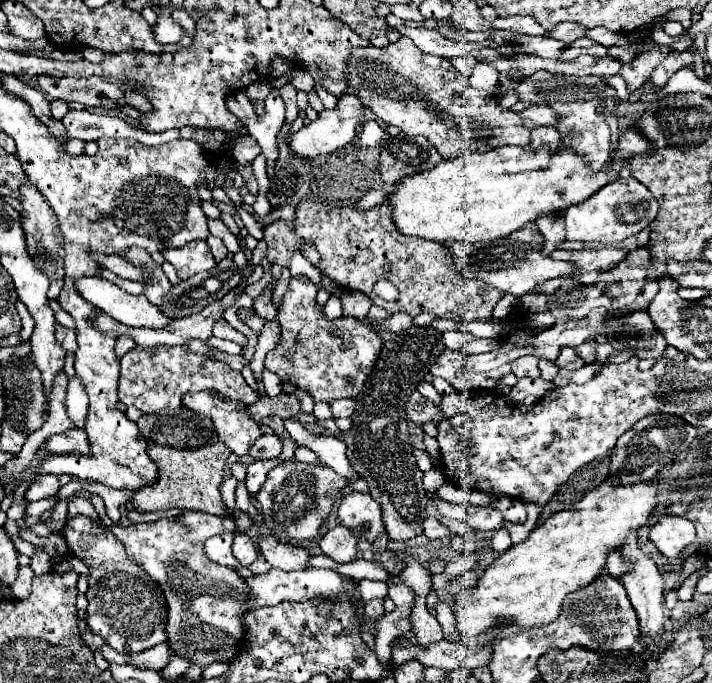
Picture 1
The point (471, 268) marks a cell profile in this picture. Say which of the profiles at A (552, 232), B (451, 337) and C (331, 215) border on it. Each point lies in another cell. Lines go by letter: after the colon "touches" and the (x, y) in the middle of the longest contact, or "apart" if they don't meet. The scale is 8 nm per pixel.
A: touches (543, 240)
B: apart
C: touches (467, 277)

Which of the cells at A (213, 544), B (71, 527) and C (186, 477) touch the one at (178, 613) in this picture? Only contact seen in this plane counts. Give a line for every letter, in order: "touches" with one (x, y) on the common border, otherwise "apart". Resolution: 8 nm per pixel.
A: touches (207, 554)
B: touches (133, 562)
C: touches (205, 512)

